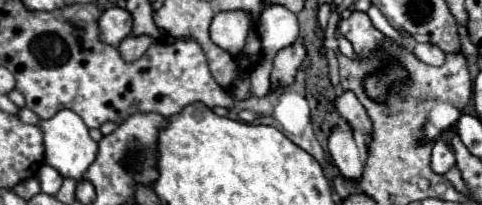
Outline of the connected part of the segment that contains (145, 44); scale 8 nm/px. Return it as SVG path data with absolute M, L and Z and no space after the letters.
M142 35L142 37L126 37L118 45L118 51L120 51L120 55L122 55L122 59L126 63L132 63L132 61L140 59L150 45L152 45L152 39L146 37L146 35Z

